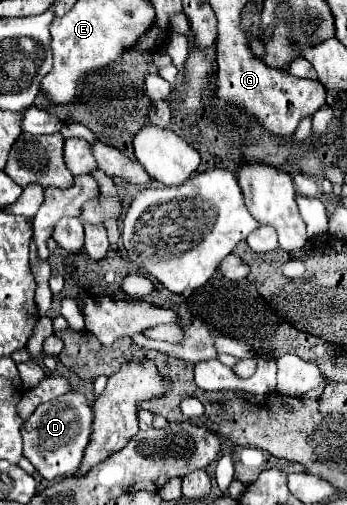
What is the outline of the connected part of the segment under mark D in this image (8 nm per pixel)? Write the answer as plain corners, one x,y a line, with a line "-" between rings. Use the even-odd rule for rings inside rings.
67,392
53,402
41,404
33,416
23,422
23,456
35,466
41,478
53,482
77,472
77,466
83,458
83,450
89,444
93,424
93,412
87,404
87,398
81,392

